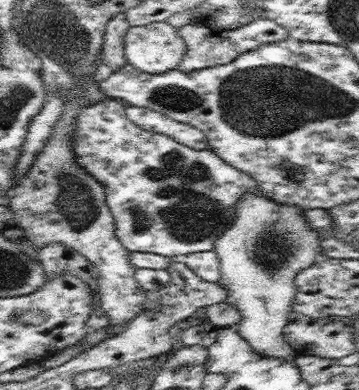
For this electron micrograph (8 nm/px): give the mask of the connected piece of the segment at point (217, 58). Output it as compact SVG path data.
M258 18L249 24L240 26L235 30L214 30L201 22L190 23L177 28L179 36L185 41L186 51L178 64L181 72L193 72L197 69L211 68L217 65L232 63L237 56L259 48L262 44L285 40L288 32L277 22L268 18Z

